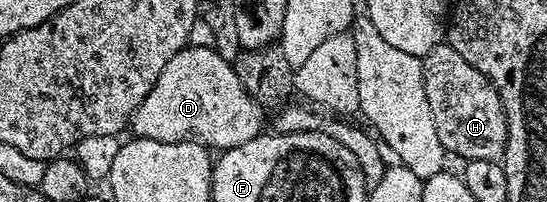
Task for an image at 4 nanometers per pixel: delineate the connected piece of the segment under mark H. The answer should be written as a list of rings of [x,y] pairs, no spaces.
[[[440,44],[432,48],[423,58],[423,79],[425,80],[425,100],[429,100],[429,112],[433,116],[433,128],[437,128],[437,140],[441,140],[448,155],[460,154],[463,160],[489,160],[499,162],[507,143],[507,117],[501,104],[497,88],[461,52],[449,44]]]

